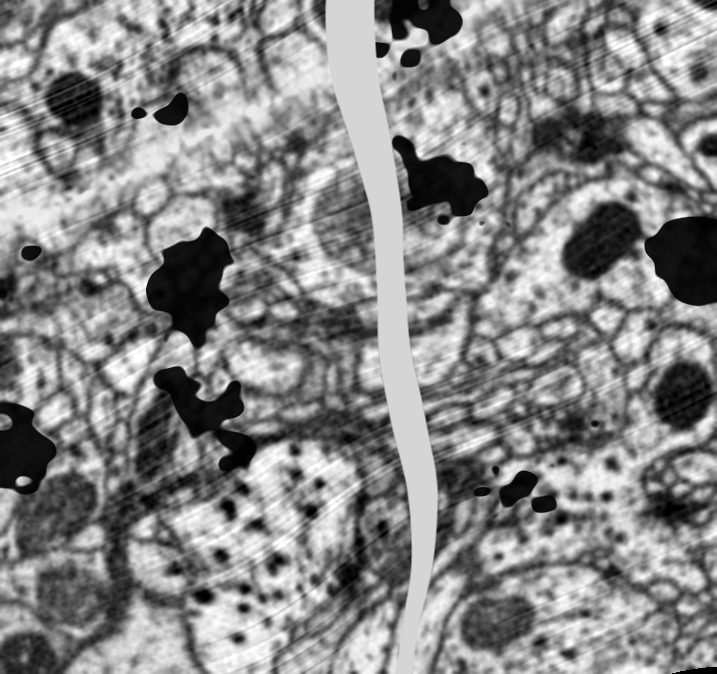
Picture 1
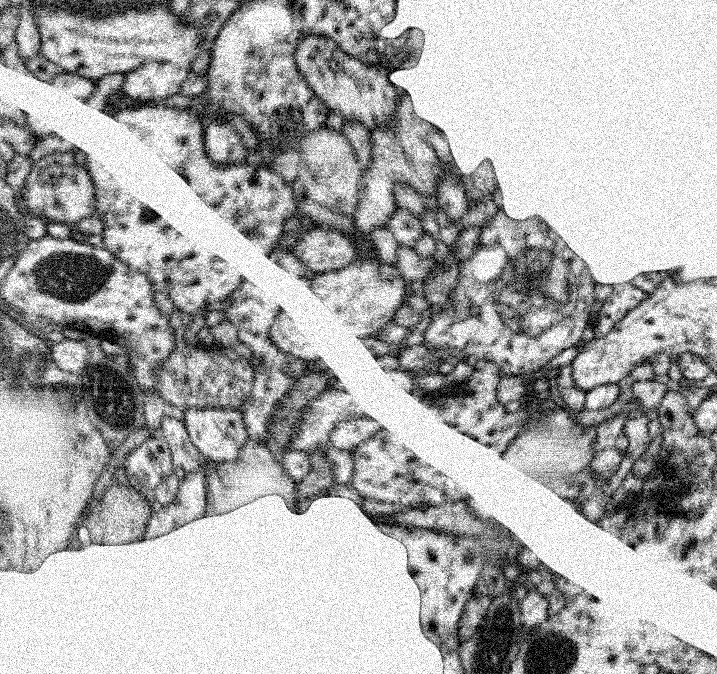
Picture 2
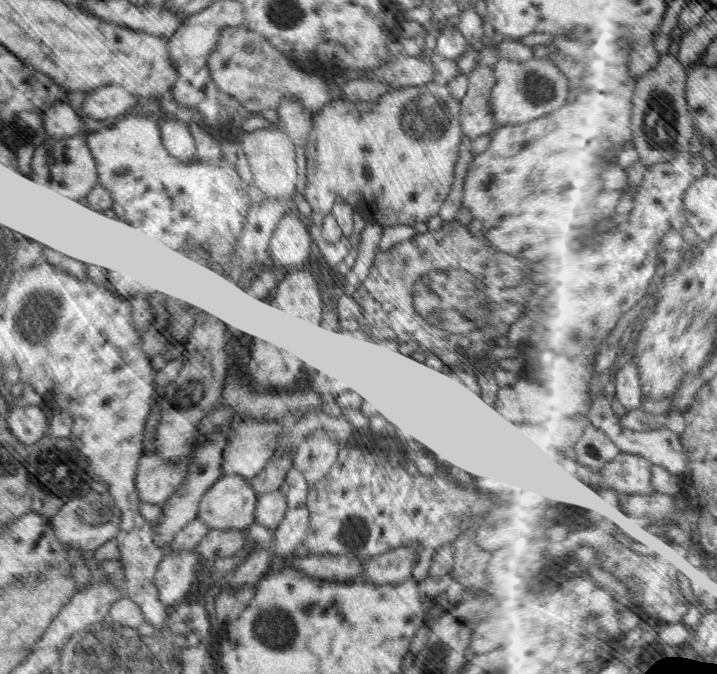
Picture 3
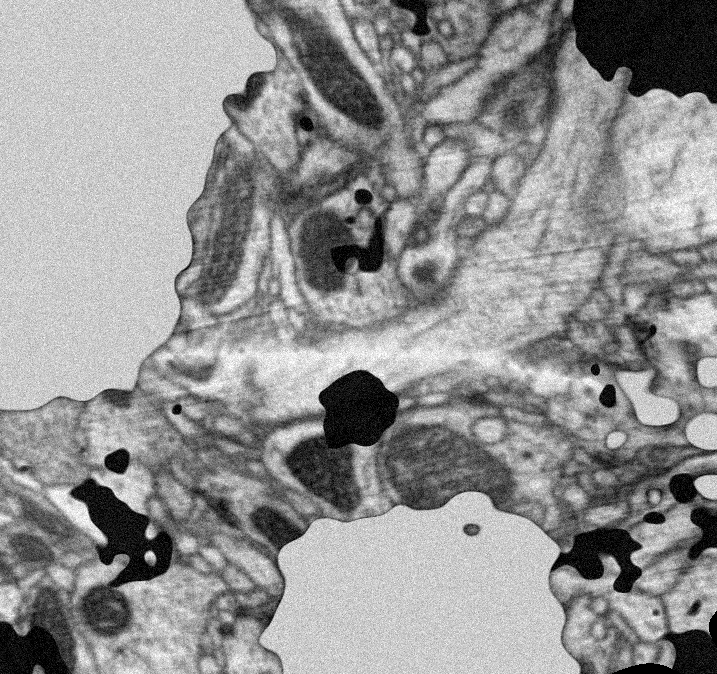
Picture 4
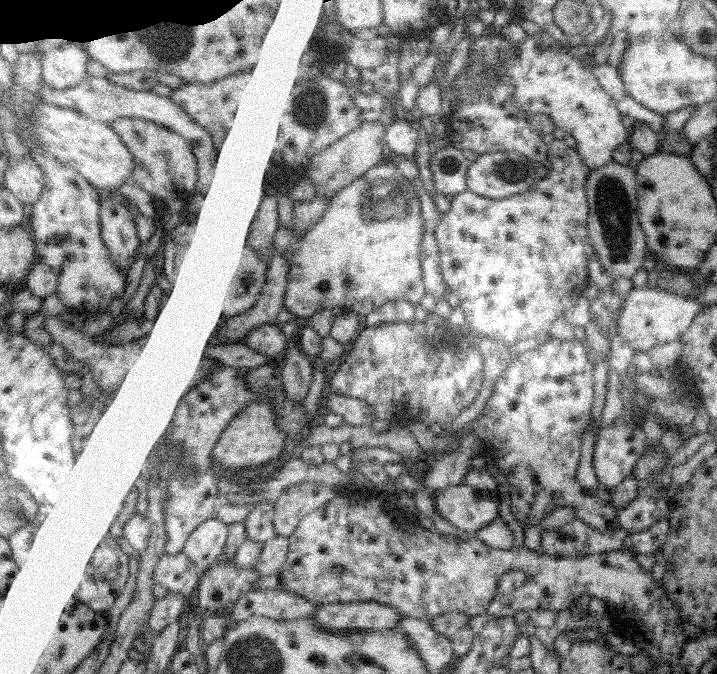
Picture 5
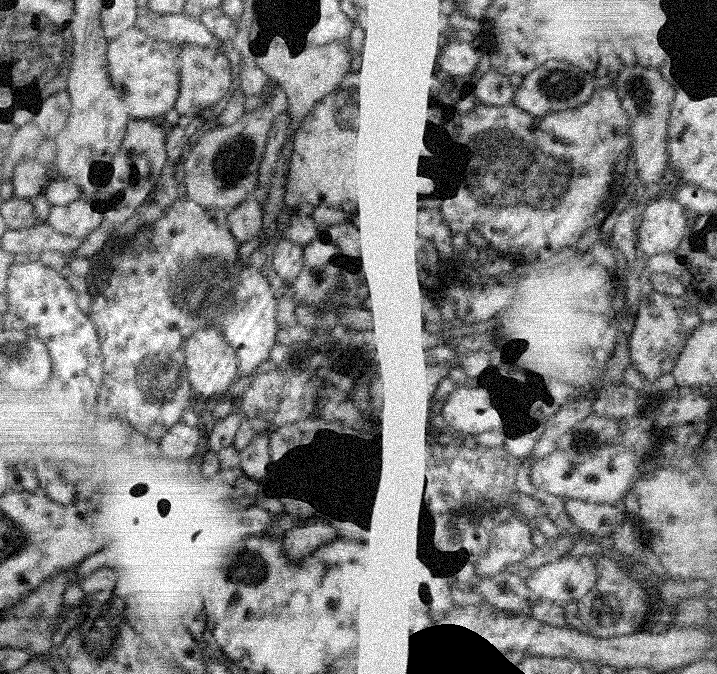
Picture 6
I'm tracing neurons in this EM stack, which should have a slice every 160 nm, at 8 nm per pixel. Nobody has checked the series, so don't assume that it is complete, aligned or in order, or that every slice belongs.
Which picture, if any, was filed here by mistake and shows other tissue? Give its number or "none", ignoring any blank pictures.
4

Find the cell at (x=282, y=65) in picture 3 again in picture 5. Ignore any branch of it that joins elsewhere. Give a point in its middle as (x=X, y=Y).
(x=165, y=163)

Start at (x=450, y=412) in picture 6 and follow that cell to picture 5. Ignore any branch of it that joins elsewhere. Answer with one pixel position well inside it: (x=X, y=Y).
(x=469, y=510)

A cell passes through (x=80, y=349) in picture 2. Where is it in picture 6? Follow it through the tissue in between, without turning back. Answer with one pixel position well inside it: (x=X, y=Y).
(x=26, y=364)

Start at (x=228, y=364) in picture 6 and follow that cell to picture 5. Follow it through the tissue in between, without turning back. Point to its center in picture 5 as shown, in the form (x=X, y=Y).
(x=250, y=442)

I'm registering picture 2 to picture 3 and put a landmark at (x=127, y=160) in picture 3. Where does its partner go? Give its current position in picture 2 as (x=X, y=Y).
(x=168, y=155)

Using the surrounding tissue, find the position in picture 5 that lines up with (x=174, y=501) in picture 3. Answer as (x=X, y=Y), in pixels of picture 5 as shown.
(x=162, y=540)

